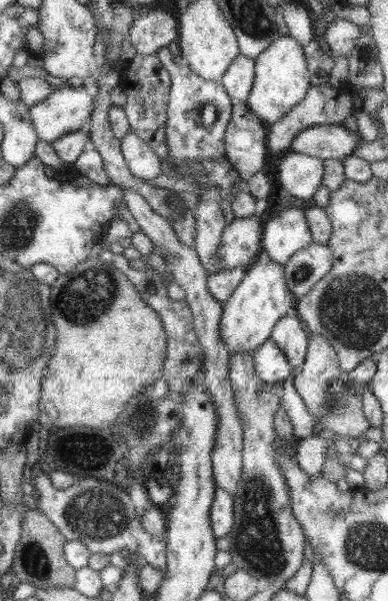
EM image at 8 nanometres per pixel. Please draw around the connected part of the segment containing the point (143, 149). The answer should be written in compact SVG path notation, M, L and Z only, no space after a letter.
M133 131L120 139L121 151L129 171L143 180L154 181L163 174L162 161L158 155Z

